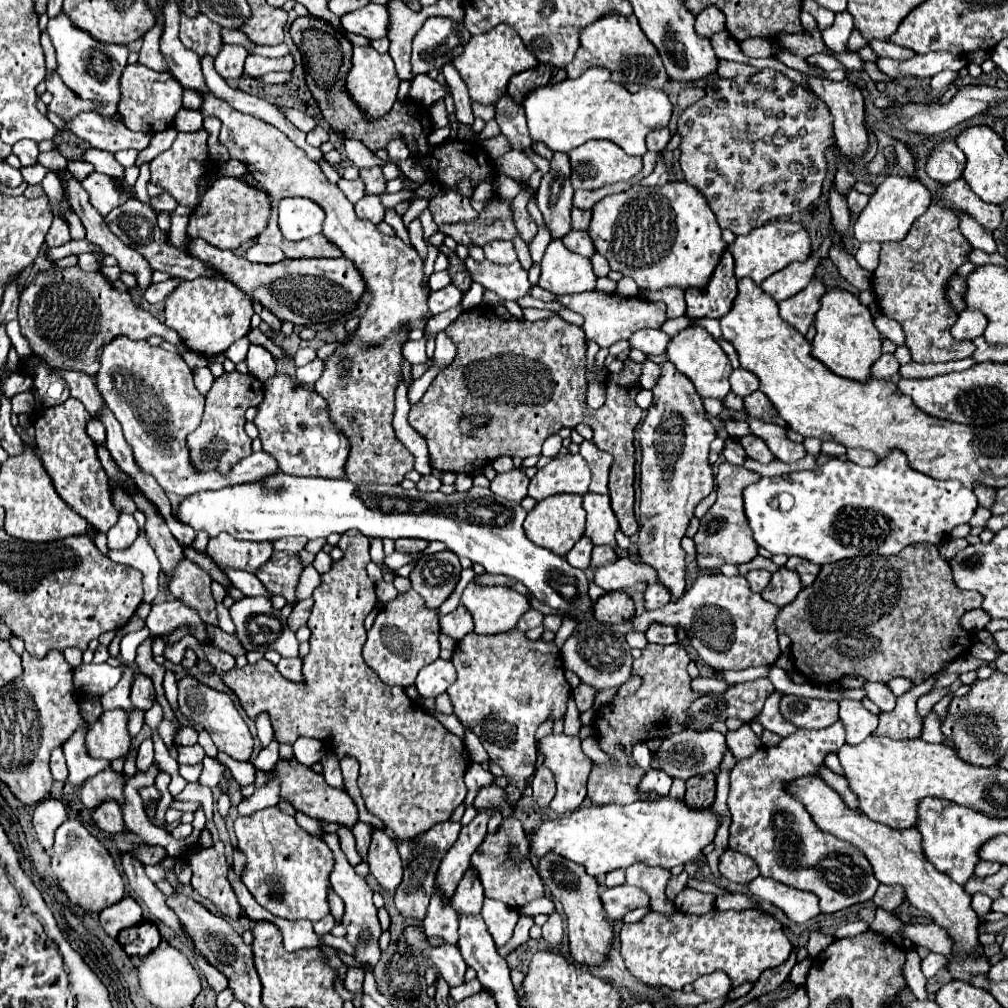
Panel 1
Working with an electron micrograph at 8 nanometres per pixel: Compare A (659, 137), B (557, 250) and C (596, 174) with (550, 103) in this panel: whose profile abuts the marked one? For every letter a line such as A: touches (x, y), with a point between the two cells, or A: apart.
A: touches (650, 132)
B: apart
C: touches (608, 141)

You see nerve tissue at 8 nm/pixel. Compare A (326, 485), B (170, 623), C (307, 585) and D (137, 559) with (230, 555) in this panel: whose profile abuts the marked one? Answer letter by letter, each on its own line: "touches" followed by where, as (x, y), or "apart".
A: touches (241, 539)
B: apart
C: apart
D: apart

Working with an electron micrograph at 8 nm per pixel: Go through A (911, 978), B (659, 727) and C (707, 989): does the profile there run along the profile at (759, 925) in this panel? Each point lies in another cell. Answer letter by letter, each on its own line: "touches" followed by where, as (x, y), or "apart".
A: apart
B: apart
C: touches (714, 972)

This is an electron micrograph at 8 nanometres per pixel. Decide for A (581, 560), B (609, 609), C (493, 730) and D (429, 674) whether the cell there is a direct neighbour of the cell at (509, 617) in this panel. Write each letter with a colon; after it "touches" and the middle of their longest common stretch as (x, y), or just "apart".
A: apart
B: apart
C: touches (495, 633)
D: apart

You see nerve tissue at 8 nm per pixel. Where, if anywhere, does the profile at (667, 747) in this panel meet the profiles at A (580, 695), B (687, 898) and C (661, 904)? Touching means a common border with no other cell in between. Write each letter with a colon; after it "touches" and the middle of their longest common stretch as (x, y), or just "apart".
A: apart
B: apart
C: apart

